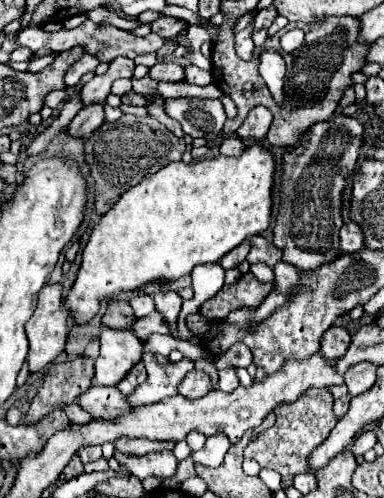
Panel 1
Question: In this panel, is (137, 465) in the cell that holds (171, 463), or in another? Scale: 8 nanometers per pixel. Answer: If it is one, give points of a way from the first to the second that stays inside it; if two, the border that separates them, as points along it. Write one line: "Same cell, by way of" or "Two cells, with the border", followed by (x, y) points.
Same cell, by way of (154, 465)

